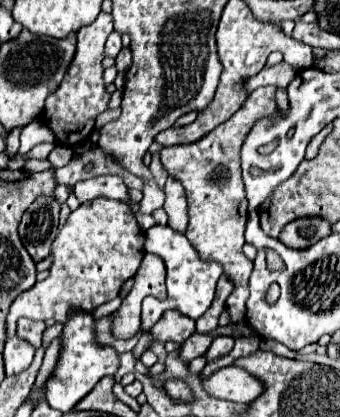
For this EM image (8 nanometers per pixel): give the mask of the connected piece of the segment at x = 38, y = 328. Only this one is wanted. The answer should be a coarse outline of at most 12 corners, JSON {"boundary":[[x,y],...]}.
{"boundary":[[21,318],[17,336],[41,346],[45,322]]}

